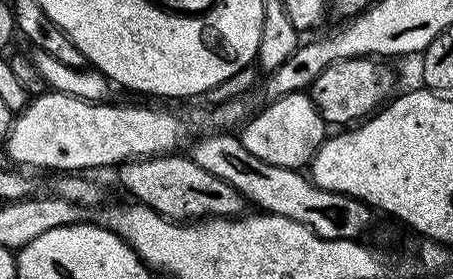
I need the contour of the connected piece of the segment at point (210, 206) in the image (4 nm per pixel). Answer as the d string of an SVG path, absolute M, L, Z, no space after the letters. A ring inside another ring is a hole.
M162 155L156 157L140 157L132 161L124 161L118 166L119 181L127 193L132 193L134 200L141 205L149 206L162 217L170 221L190 223L200 219L213 217L238 217L244 212L245 202L225 179L217 179L205 167L197 167L190 156Z

